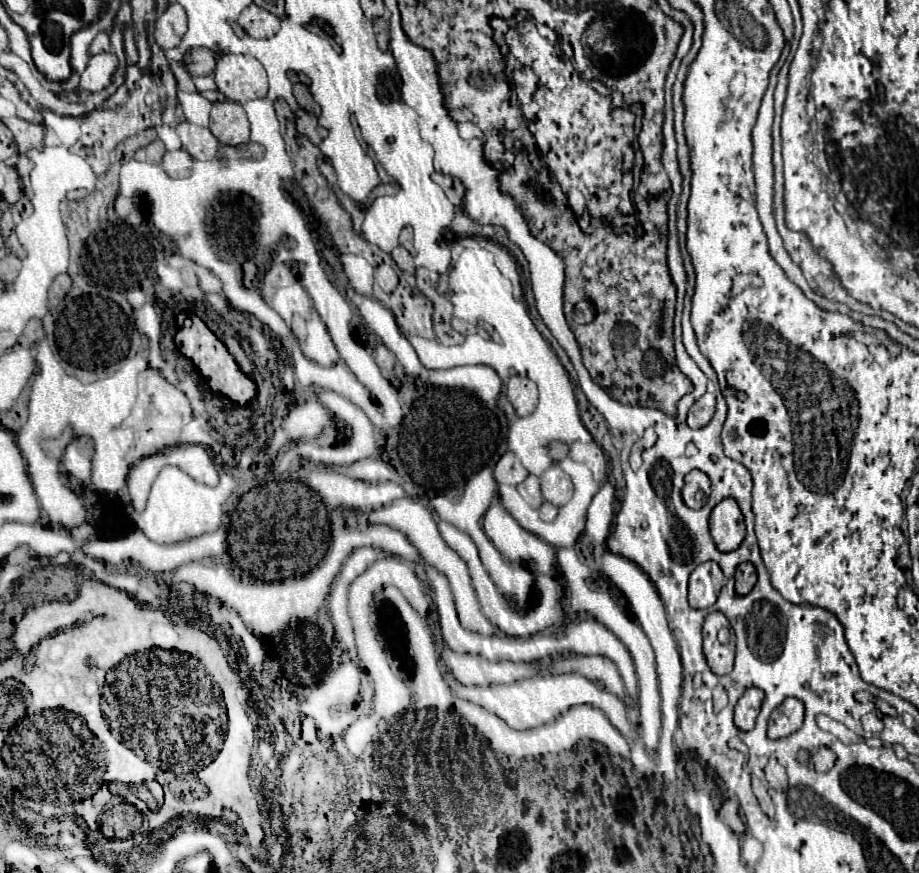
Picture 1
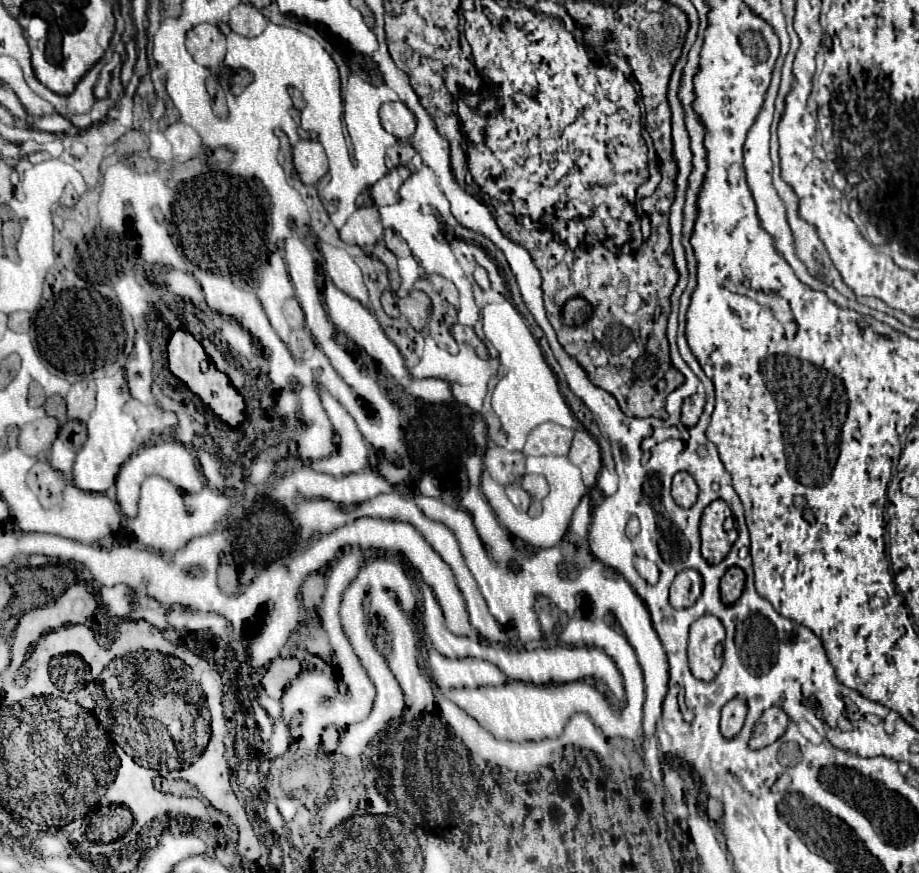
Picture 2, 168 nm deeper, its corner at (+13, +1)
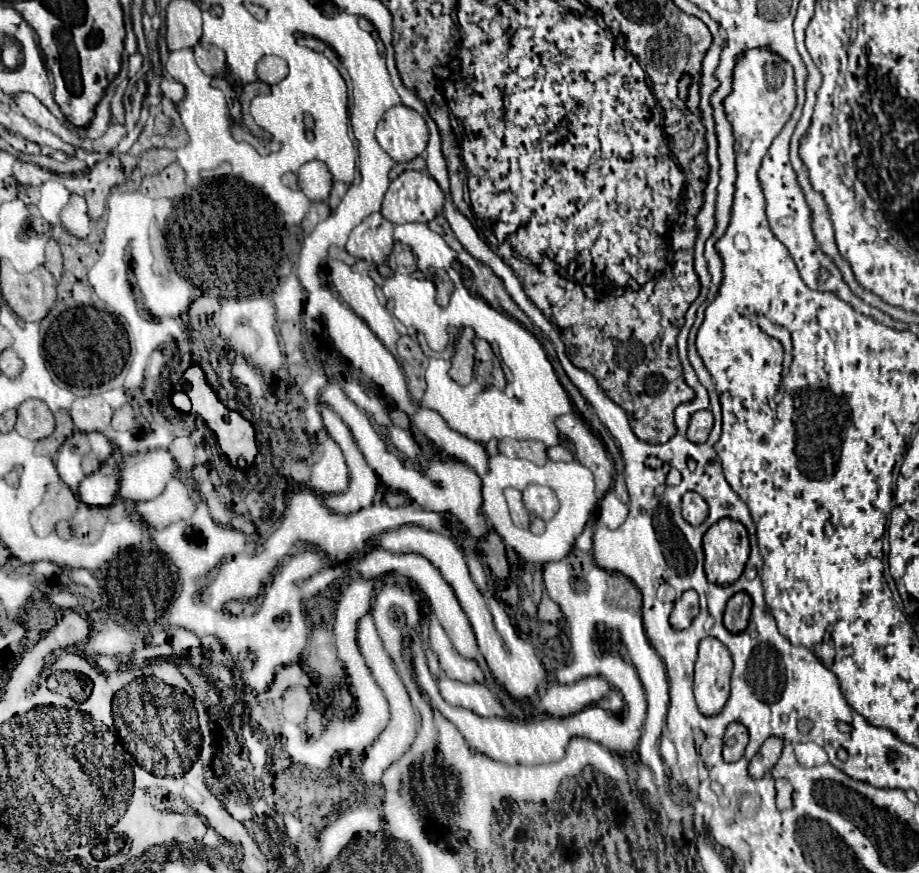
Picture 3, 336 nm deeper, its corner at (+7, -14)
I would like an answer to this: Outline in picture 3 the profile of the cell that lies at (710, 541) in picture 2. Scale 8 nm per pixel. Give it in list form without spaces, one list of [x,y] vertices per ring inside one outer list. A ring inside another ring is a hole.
[[[720,519],[704,533],[706,577],[716,585],[732,585],[744,571],[750,545],[742,523],[734,519]]]

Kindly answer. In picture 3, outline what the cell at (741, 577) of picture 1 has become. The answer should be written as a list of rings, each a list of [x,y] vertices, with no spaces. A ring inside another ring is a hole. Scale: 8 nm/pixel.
[[[736,593],[724,611],[724,627],[730,633],[742,633],[748,627],[750,621],[750,609],[752,609],[752,599],[746,593]]]

